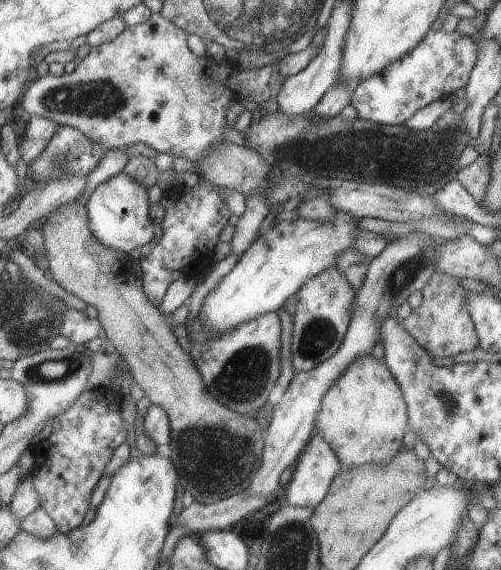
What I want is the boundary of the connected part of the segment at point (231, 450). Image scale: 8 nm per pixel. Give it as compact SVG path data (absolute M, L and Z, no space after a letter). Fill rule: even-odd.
M77 199L59 206L46 218L39 231L42 233L52 280L66 293L95 308L102 332L121 356L120 360L127 367L133 383L139 385L145 393L144 396L152 404L163 408L168 415L170 442L166 448L166 455L182 479L184 491L191 492L195 501L203 504L240 494L241 490L245 491L255 472L260 468L264 448L263 431L253 416L246 418L245 415L231 411L207 391L190 354L185 354L177 344L171 324L144 296L139 259L134 260L128 253L103 247L103 244L91 235L87 208Z

